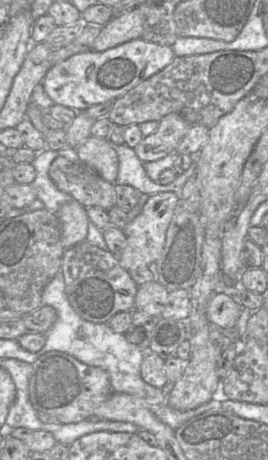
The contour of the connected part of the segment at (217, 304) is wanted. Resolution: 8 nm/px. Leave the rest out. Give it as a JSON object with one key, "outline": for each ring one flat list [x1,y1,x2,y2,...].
{"outline":[[215,292,207,304,207,319,212,327,233,329,237,326,243,309,237,298]]}

